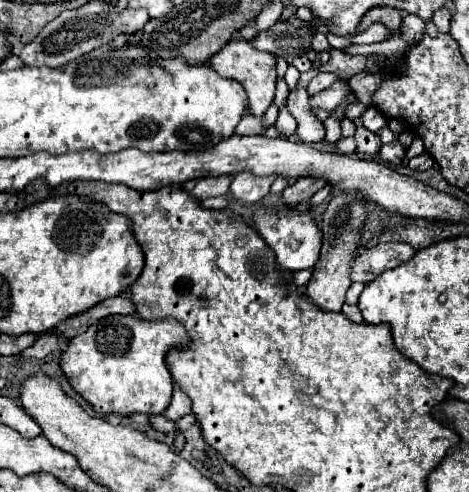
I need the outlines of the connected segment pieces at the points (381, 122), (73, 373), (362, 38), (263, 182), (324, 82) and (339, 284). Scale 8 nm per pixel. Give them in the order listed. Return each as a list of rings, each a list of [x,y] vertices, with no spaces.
[[[368,107],[366,109],[366,113],[362,115],[362,127],[366,127],[368,131],[380,131],[384,125],[386,125],[386,119],[382,119],[382,115],[380,115],[380,111],[376,111],[376,109],[372,109],[372,107]]]
[[[110,315],[92,323],[86,329],[86,333],[68,341],[68,349],[62,353],[60,367],[72,389],[80,393],[96,413],[100,415],[116,413],[122,417],[134,413],[154,415],[154,413],[164,413],[172,397],[172,375],[166,363],[166,355],[174,347],[188,347],[188,345],[190,337],[186,329],[174,319],[146,321],[146,319],[136,319],[134,315]]]
[[[374,23],[374,25],[370,25],[366,31],[354,35],[354,37],[352,37],[352,43],[354,43],[354,41],[360,41],[360,43],[376,43],[376,41],[384,41],[384,39],[388,39],[388,37],[390,37],[388,29],[386,29],[384,25],[380,25],[380,23]]]
[[[242,173],[232,179],[230,193],[236,203],[240,203],[242,207],[250,207],[270,193],[272,181],[274,177],[256,177],[250,173]]]
[[[318,73],[318,75],[308,83],[306,91],[308,91],[310,95],[316,95],[316,93],[328,89],[334,81],[344,81],[344,79],[342,79],[342,77],[336,77],[336,75],[330,75],[330,73]]]
[[[340,193],[330,199],[326,211],[324,211],[324,221],[322,221],[322,253],[318,263],[312,269],[312,279],[306,285],[304,297],[310,299],[318,309],[322,311],[340,311],[344,305],[344,295],[346,289],[350,287],[350,263],[356,255],[356,235],[366,219],[366,201],[358,193]]]

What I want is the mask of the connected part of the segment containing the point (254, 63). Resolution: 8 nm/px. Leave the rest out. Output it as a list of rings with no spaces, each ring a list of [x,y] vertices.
[[[230,41],[226,47],[222,47],[222,51],[218,51],[212,59],[210,59],[210,67],[228,79],[236,79],[248,97],[248,113],[250,115],[264,115],[266,109],[272,105],[274,101],[274,91],[276,91],[276,57],[270,53],[262,53],[256,51],[248,41]]]

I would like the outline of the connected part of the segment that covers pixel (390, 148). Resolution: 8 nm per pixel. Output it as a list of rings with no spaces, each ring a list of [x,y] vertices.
[[[394,141],[392,145],[382,145],[382,149],[378,151],[376,157],[382,159],[382,161],[386,161],[386,163],[398,165],[404,159],[404,147],[398,141]]]

